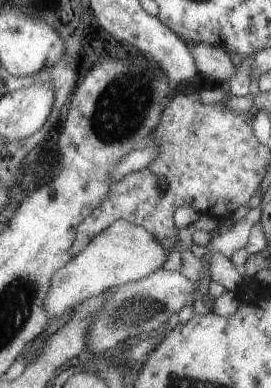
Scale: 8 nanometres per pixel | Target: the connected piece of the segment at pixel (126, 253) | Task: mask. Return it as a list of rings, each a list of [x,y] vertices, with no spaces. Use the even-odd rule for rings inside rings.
[[[125,219],[112,223],[54,274],[50,293],[46,297],[46,311],[50,313],[51,322],[63,317],[64,313],[74,312],[75,307],[85,299],[157,271],[165,265],[169,255],[170,252],[154,232]]]

